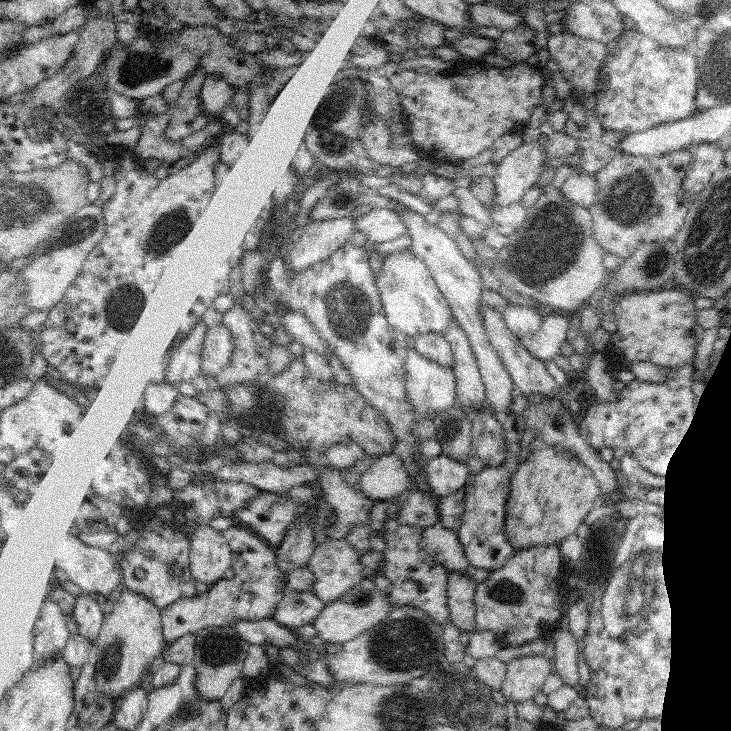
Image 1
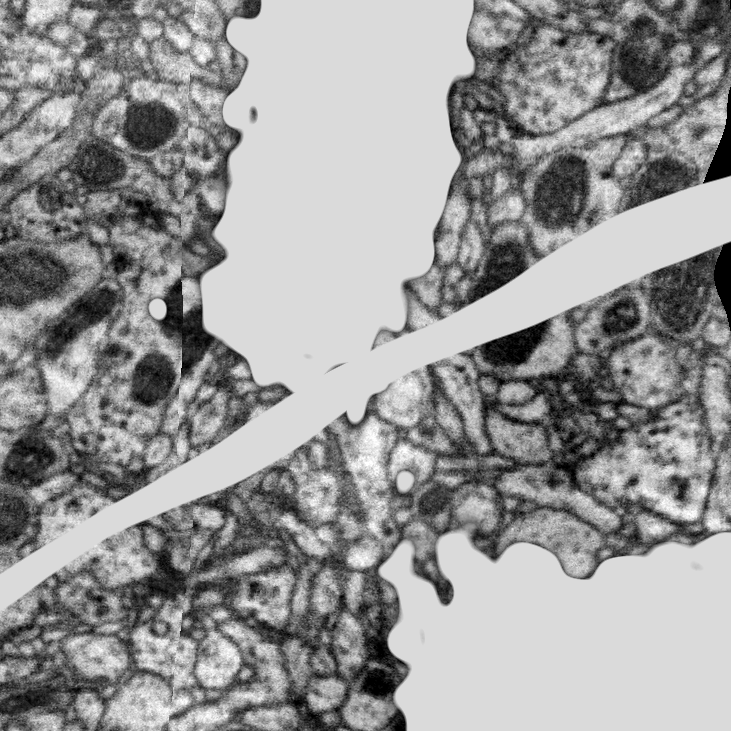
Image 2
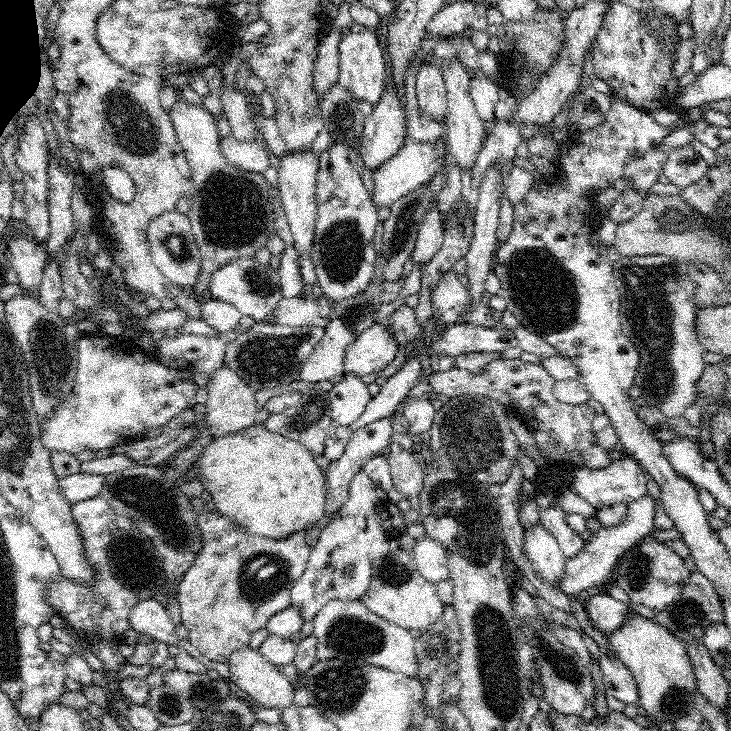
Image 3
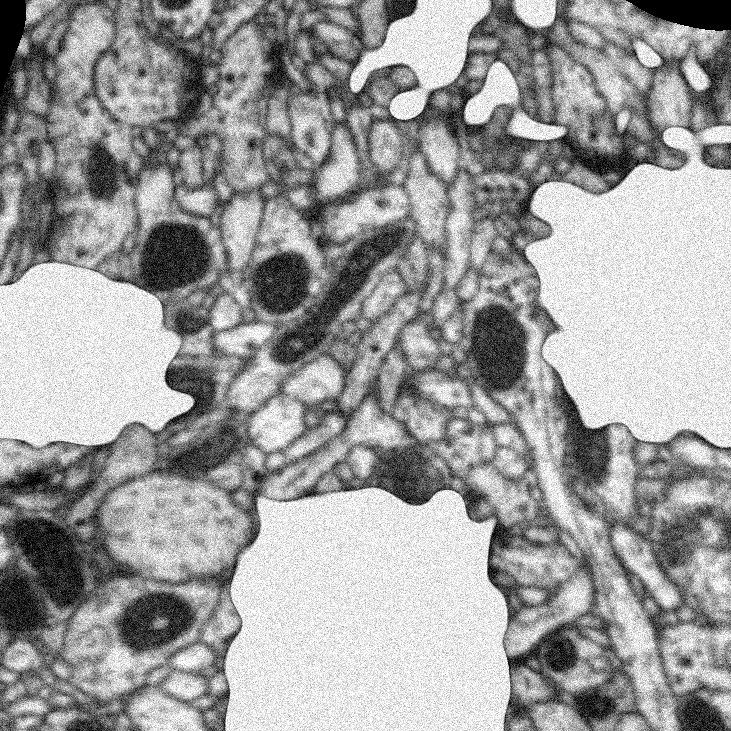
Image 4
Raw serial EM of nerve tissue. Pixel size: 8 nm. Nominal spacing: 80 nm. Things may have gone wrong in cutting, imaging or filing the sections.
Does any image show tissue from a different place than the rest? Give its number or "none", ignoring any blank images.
none

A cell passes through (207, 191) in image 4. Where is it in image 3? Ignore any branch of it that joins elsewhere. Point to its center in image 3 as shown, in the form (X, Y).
(254, 156)

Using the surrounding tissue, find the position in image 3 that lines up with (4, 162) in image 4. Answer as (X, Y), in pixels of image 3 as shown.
(24, 120)

